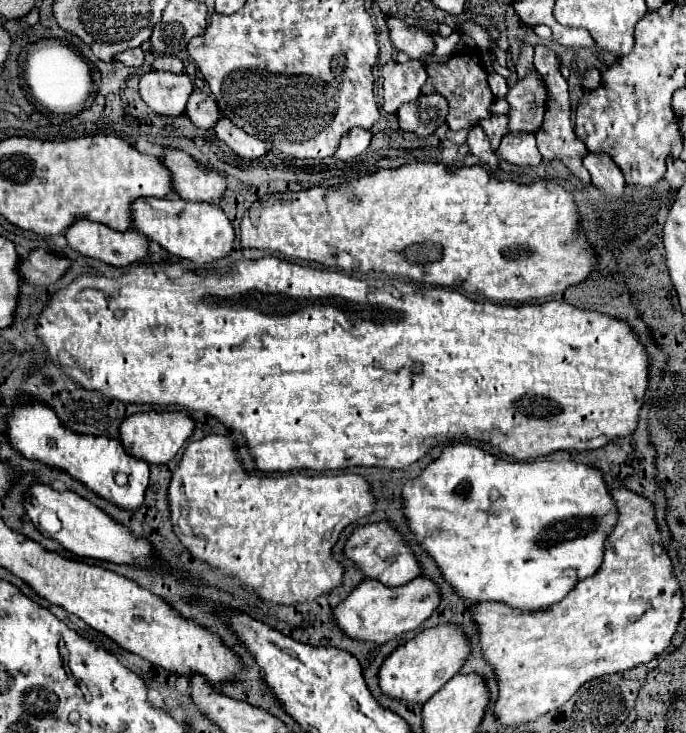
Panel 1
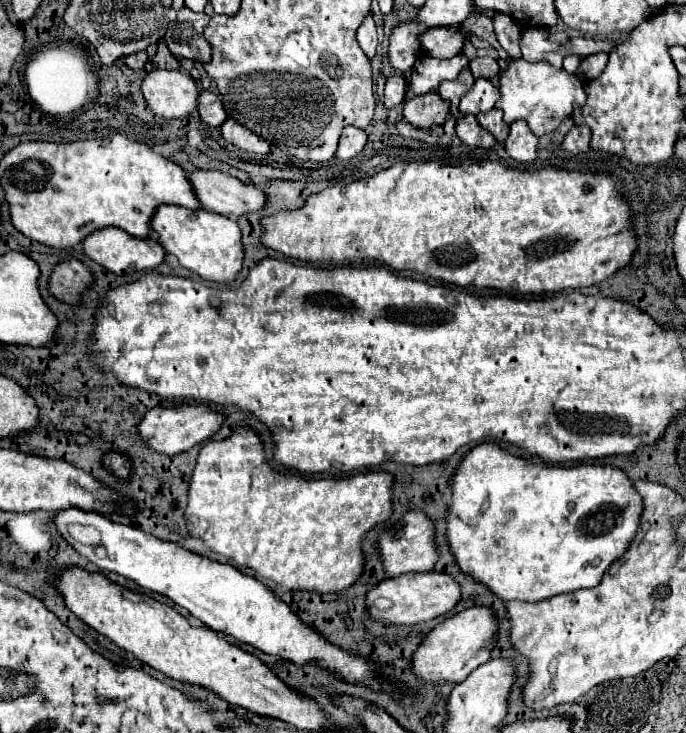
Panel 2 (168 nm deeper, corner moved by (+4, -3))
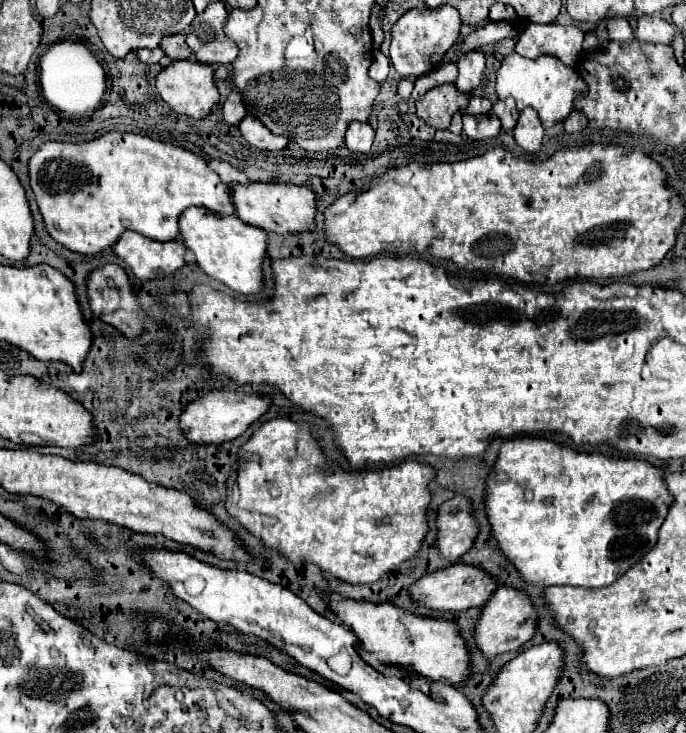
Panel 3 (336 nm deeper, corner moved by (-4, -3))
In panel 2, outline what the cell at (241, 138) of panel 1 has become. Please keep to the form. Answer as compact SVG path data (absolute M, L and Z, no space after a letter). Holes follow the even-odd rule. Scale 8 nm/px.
M229 118L223 126L221 126L221 134L227 142L235 144L241 150L247 152L255 152L255 154L267 154L269 152L269 142L263 140L261 136L253 134L249 128L237 124L233 118Z

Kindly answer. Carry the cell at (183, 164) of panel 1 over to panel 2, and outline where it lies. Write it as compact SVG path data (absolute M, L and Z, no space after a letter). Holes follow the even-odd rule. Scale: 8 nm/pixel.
M199 170L189 174L189 180L195 188L195 194L201 202L201 206L205 210L223 214L223 216L243 216L243 214L251 214L251 212L259 212L265 208L267 204L267 196L253 184L243 184L241 180L227 176L223 172L213 172L213 170Z

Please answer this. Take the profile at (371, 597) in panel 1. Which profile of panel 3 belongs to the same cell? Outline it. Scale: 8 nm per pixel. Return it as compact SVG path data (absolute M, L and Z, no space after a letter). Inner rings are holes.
M455 564L445 570L437 570L431 574L425 574L419 578L411 588L409 596L417 602L417 606L429 608L429 610L445 610L445 612L457 612L457 610L467 610L471 606L483 606L491 592L495 590L495 582L491 580L489 574L475 566L467 564Z

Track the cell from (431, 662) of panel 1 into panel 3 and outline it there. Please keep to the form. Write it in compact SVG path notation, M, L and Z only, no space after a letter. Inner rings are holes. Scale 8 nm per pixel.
M499 588L491 594L491 598L487 600L487 604L481 610L481 616L473 628L473 636L477 642L477 648L487 656L487 658L495 658L503 652L511 652L517 650L519 646L523 646L535 632L535 620L537 614L531 608L531 602L525 594L513 590L513 588Z

